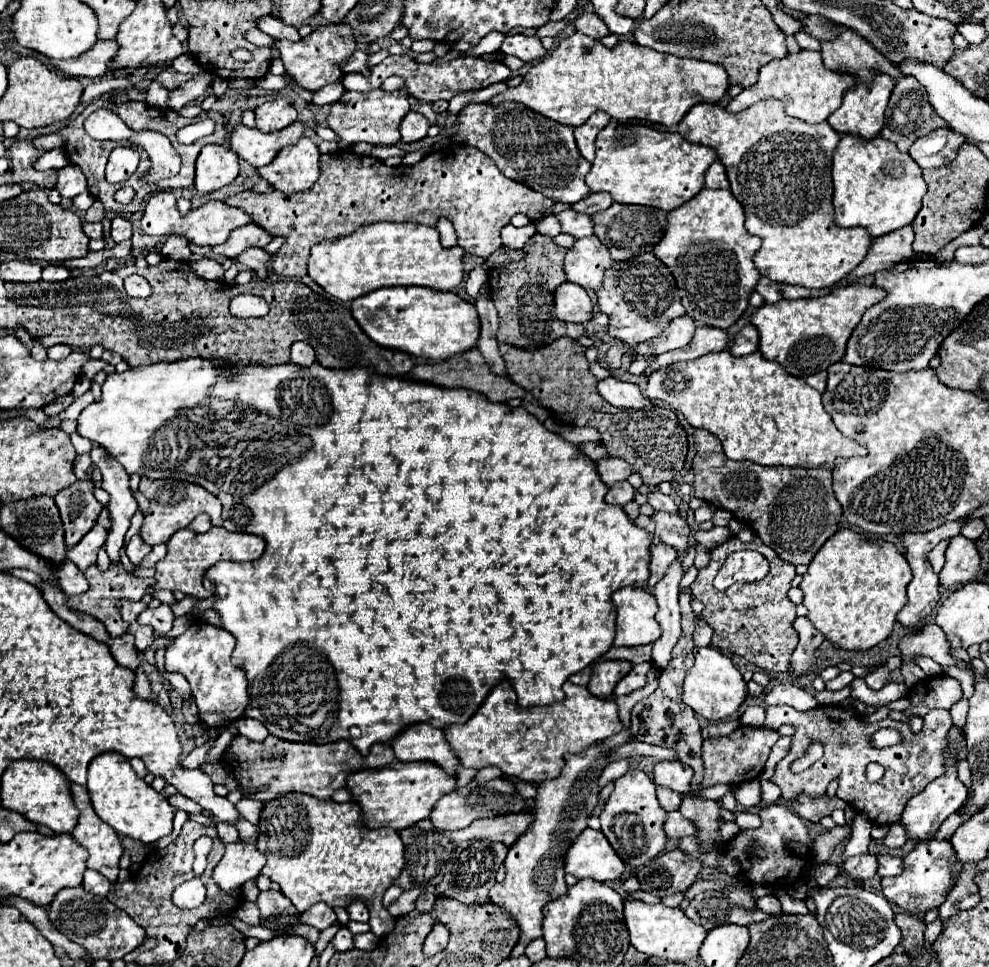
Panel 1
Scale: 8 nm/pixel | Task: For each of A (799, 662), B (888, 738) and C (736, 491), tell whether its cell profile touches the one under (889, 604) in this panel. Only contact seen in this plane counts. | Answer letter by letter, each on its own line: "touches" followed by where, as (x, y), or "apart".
A: touches (814, 628)
B: apart
C: touches (821, 547)

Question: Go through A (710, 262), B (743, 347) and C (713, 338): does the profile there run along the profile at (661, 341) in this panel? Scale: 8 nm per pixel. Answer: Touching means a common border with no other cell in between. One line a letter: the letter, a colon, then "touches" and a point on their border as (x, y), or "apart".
A: touches (691, 318)
B: apart
C: touches (681, 347)

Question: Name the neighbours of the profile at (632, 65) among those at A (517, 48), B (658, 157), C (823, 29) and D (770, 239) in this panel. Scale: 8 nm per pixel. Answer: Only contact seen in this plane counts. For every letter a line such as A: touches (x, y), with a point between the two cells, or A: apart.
A: touches (543, 57)
B: touches (619, 120)
C: apart
D: touches (694, 106)

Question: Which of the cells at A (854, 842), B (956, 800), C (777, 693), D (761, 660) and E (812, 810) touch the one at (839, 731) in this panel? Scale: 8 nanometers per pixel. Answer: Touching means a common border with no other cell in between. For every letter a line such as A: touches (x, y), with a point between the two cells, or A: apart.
A: touches (867, 816)
B: touches (934, 778)
C: touches (792, 707)
D: apart
E: touches (808, 795)

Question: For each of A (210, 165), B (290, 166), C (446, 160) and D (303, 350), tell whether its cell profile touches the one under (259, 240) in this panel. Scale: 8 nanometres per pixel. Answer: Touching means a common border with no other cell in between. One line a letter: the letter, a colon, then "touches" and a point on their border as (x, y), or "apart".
A: apart
B: apart
C: touches (262, 228)
D: apart

